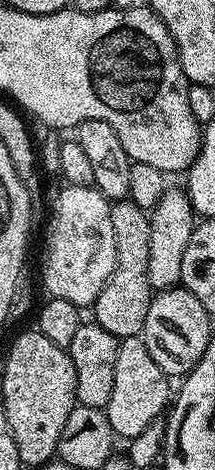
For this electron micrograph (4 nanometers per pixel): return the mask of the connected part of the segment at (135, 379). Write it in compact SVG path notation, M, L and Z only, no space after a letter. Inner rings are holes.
M141 336L123 338L116 348L116 373L112 383L112 397L106 405L108 424L112 424L115 435L119 439L129 440L140 436L148 424L159 421L172 402L171 379L152 360L148 348Z

